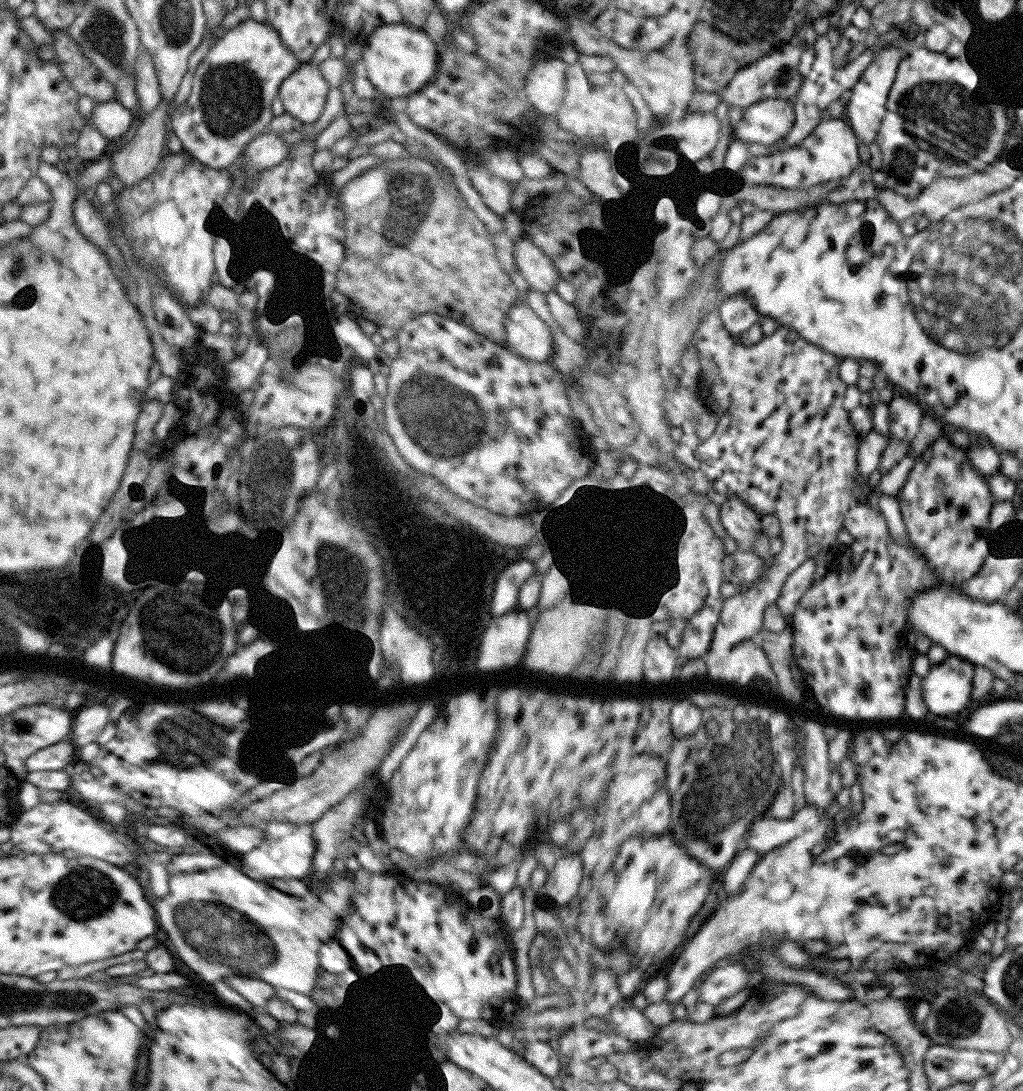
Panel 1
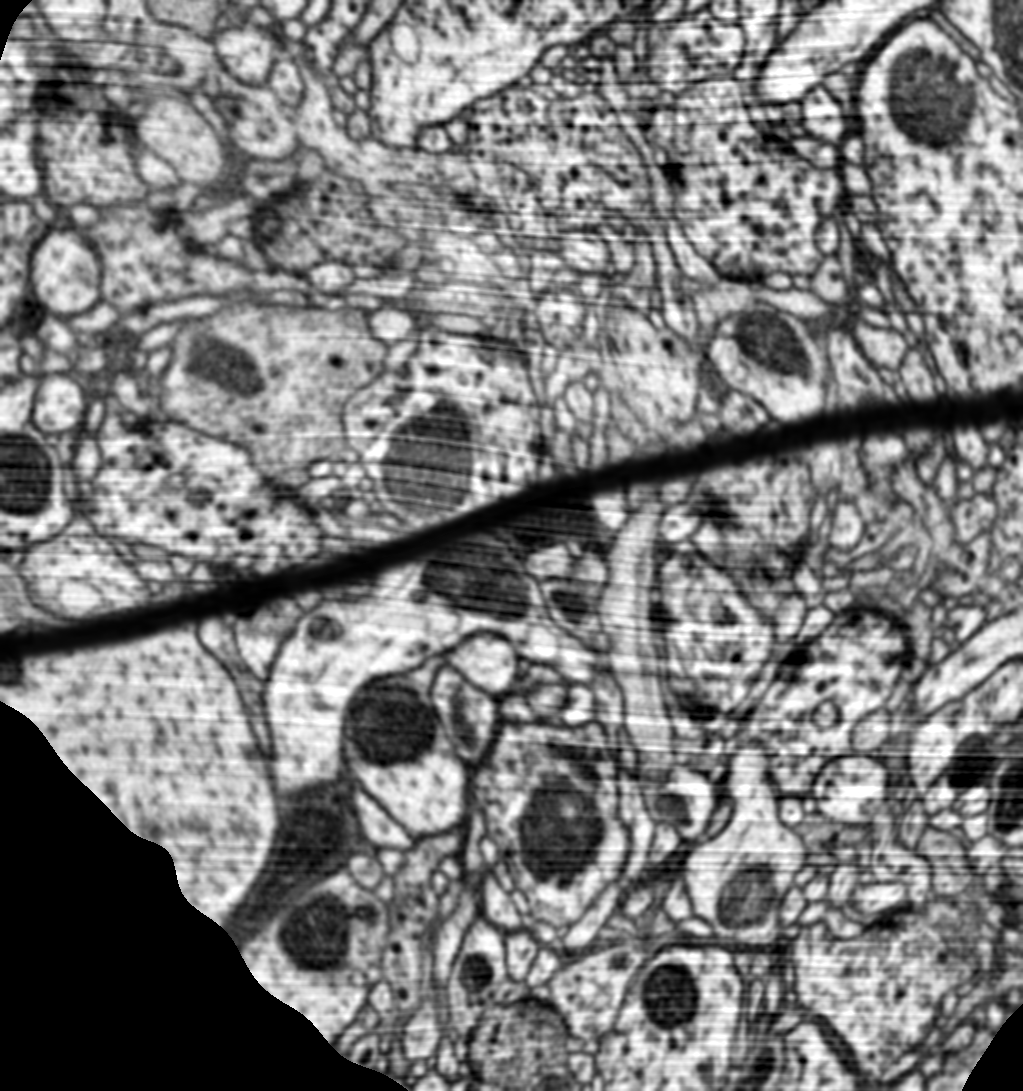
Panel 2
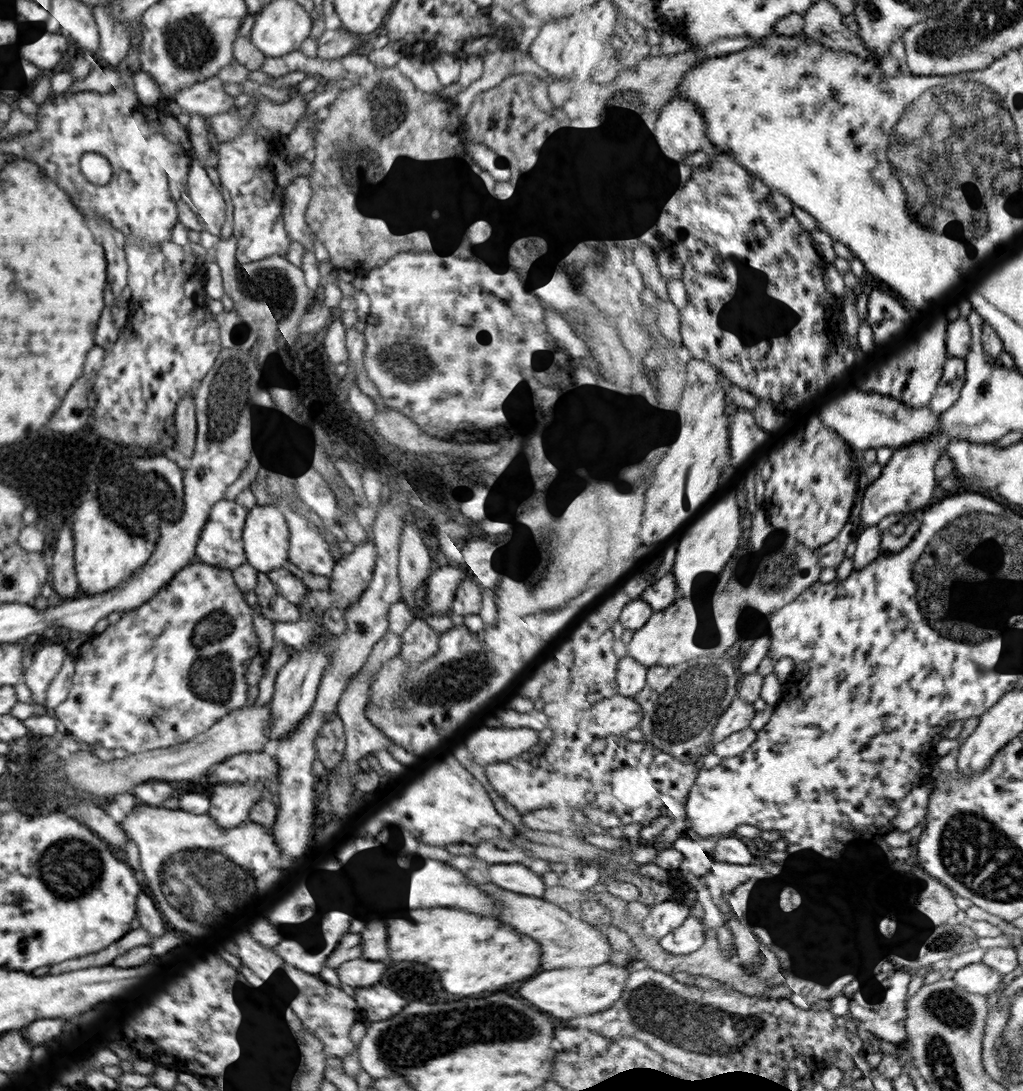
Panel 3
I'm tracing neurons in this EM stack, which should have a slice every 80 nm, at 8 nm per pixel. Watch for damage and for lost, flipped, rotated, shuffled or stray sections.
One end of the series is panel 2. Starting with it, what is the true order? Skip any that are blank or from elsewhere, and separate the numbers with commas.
2, 1, 3

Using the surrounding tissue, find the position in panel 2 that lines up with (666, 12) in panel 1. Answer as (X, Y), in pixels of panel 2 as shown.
(106, 9)

